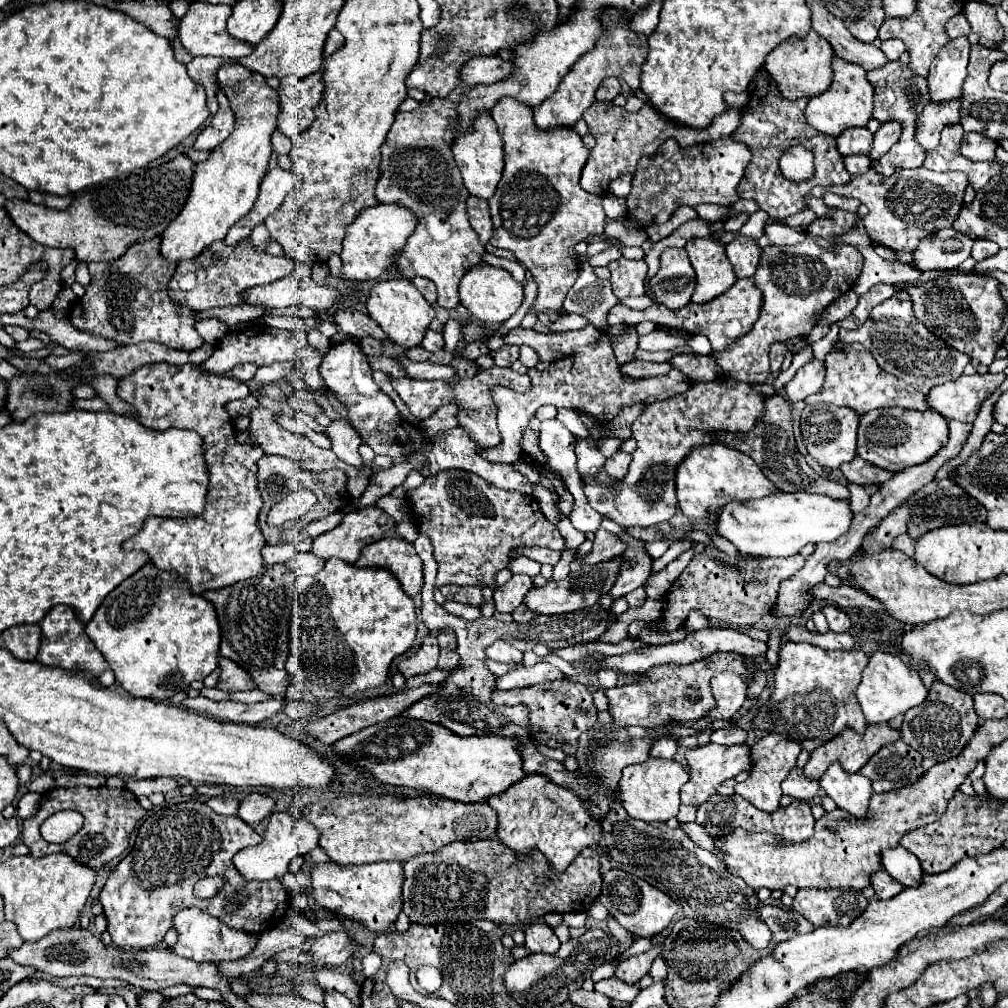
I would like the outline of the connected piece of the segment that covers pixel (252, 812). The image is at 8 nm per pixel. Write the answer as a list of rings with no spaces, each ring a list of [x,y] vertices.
[[[250,793],[246,799],[240,801],[238,817],[244,819],[244,823],[256,827],[272,809],[274,809],[274,799],[258,793]]]

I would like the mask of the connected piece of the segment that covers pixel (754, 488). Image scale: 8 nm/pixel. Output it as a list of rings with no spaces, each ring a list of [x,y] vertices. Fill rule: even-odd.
[[[716,443],[704,449],[694,449],[680,463],[676,473],[676,493],[678,507],[686,517],[690,517],[692,521],[716,523],[716,515],[720,513],[720,507],[724,507],[724,503],[768,497],[776,493],[776,487],[772,487],[772,481],[764,475],[764,471],[754,463],[752,457],[738,449]]]

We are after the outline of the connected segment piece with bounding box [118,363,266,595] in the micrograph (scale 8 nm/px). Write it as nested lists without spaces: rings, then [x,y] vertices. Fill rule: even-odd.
[[[168,363],[144,365],[122,379],[118,387],[118,397],[136,407],[136,419],[142,425],[156,431],[170,427],[192,429],[204,439],[204,459],[210,471],[204,515],[194,519],[148,517],[140,533],[124,543],[126,551],[146,551],[158,569],[176,571],[196,595],[212,589],[224,589],[236,581],[266,573],[260,553],[266,541],[256,525],[262,509],[262,497],[256,487],[256,461],[262,457],[262,451],[260,447],[240,445],[236,441],[232,419],[224,411],[224,405],[230,399],[240,399],[248,393],[246,383],[206,373],[192,363],[182,367]]]

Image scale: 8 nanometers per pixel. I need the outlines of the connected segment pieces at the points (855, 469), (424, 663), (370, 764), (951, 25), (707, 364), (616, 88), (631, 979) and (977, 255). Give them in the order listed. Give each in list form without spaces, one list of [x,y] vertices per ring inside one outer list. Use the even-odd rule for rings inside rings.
[[[858,455],[850,463],[842,463],[840,471],[844,473],[844,477],[850,483],[856,483],[856,485],[872,485],[872,483],[880,485],[880,483],[892,479],[892,471],[872,467],[872,463],[868,463],[866,459],[860,459]]]
[[[428,635],[416,653],[412,653],[410,657],[406,657],[406,659],[400,661],[398,671],[406,679],[416,677],[416,675],[426,675],[432,669],[436,669],[438,655],[440,655],[440,647],[438,647],[436,637],[434,635]]]
[[[404,715],[376,723],[358,733],[340,739],[336,751],[354,759],[358,765],[388,785],[400,785],[446,797],[460,803],[480,803],[492,795],[508,791],[516,781],[524,779],[522,743],[508,737],[458,737],[436,723],[420,723]]]
[[[960,13],[956,17],[952,17],[948,23],[946,23],[946,33],[954,39],[954,37],[960,37],[960,35],[970,35],[970,23],[966,21],[966,17]]]
[[[676,355],[670,363],[678,371],[682,371],[690,383],[712,381],[722,375],[718,363],[712,357],[704,357],[704,355]]]
[[[608,77],[608,79],[604,79],[602,85],[598,87],[598,91],[596,91],[596,99],[598,99],[598,101],[602,101],[602,99],[612,101],[620,91],[622,91],[620,81],[618,81],[616,77]]]
[[[656,945],[652,949],[648,949],[646,953],[642,955],[634,955],[626,961],[622,961],[618,967],[616,967],[616,977],[624,983],[638,983],[650,969],[652,961],[658,957],[658,953],[662,951],[662,945]]]
[[[974,241],[974,247],[972,247],[972,257],[976,261],[982,261],[986,257],[992,257],[1000,251],[1000,247],[996,247],[996,243],[992,241]]]

